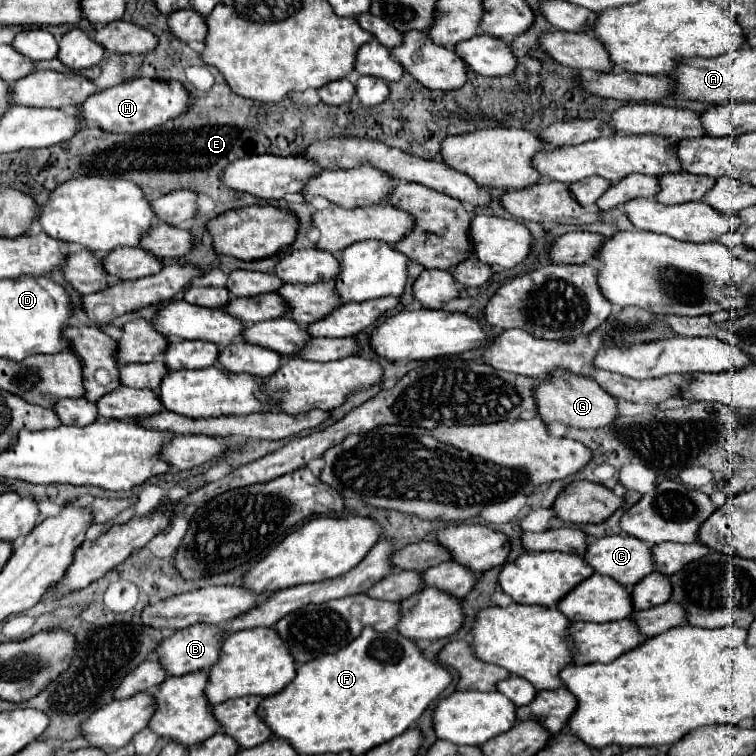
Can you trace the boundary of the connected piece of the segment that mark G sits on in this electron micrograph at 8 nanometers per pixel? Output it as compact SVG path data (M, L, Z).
M553 372L551 382L541 384L541 388L537 388L537 404L539 416L543 416L545 422L561 422L565 426L581 430L603 428L619 418L617 400L613 396L603 392L593 380L569 372Z

